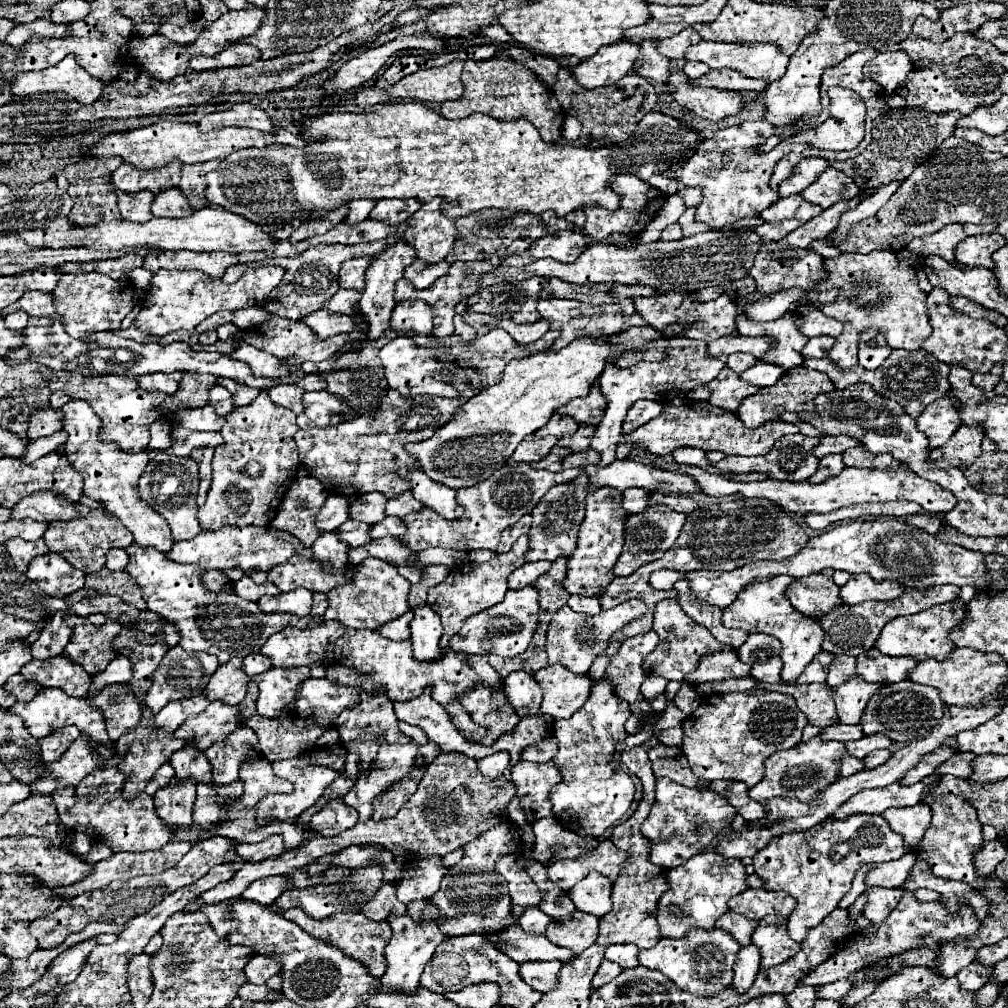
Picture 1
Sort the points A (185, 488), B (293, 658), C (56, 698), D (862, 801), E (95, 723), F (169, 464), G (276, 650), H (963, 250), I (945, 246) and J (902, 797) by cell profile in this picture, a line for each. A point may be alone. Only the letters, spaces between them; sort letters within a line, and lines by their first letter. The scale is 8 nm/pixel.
A F
B G
C E
D J
H
I

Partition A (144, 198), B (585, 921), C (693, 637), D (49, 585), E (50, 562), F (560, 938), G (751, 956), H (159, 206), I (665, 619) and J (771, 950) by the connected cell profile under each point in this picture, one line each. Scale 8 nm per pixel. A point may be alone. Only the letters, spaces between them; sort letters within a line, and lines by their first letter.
A
B F
C I
D E
G
H
J

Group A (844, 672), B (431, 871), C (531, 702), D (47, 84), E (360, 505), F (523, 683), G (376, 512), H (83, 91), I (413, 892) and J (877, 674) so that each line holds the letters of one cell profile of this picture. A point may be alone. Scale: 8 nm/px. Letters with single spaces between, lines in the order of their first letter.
A
B I
C F
D H
E G
J

